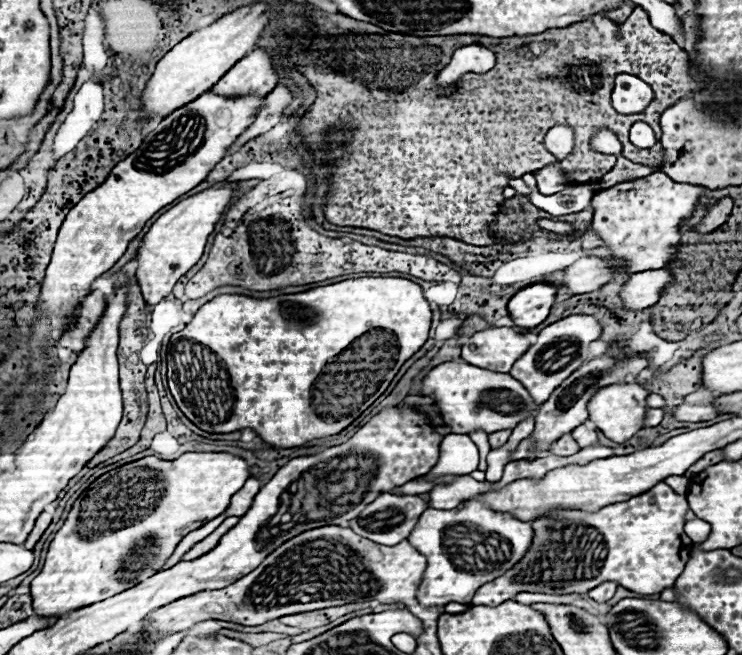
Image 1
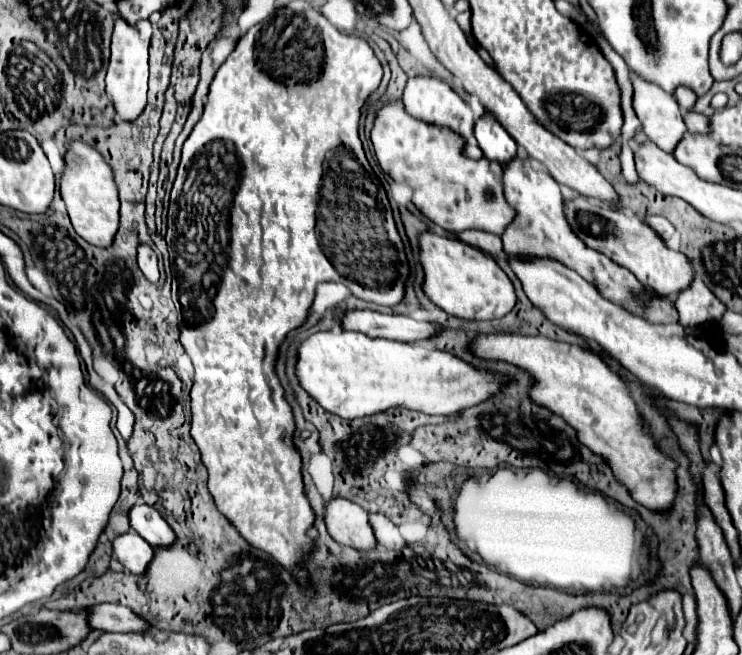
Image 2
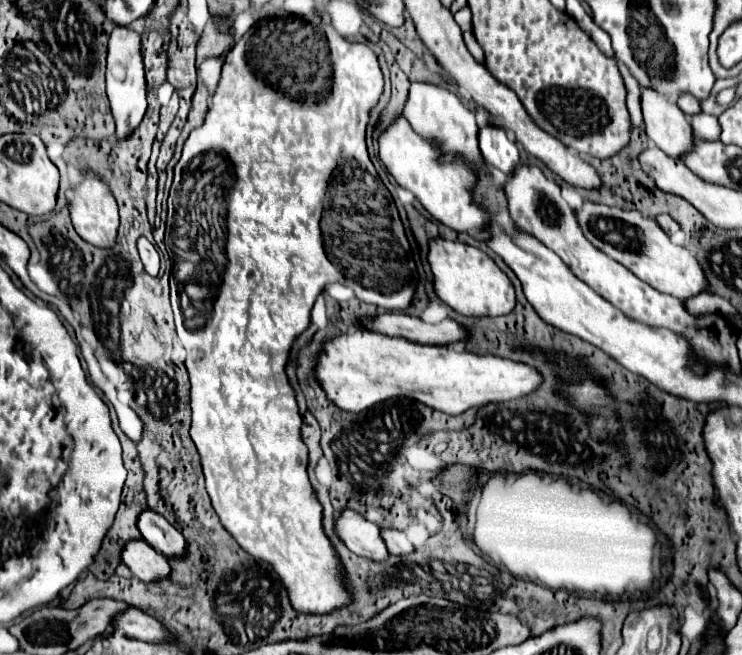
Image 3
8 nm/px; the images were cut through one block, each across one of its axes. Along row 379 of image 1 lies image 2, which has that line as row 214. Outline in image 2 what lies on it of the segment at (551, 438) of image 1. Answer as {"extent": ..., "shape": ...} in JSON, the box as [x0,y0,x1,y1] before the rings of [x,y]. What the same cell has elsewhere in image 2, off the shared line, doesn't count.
{"extent":[566,196,694,296],"shape":[[[584,196],[566,202],[566,216],[572,230],[594,250],[606,254],[616,264],[628,268],[644,286],[652,288],[662,296],[678,296],[682,290],[690,288],[694,280],[692,262],[682,252],[670,250],[664,240],[660,240],[658,232],[654,232],[644,220],[638,220],[636,214],[624,214],[622,210],[614,210],[608,204],[600,204],[598,200],[586,200]]]}

